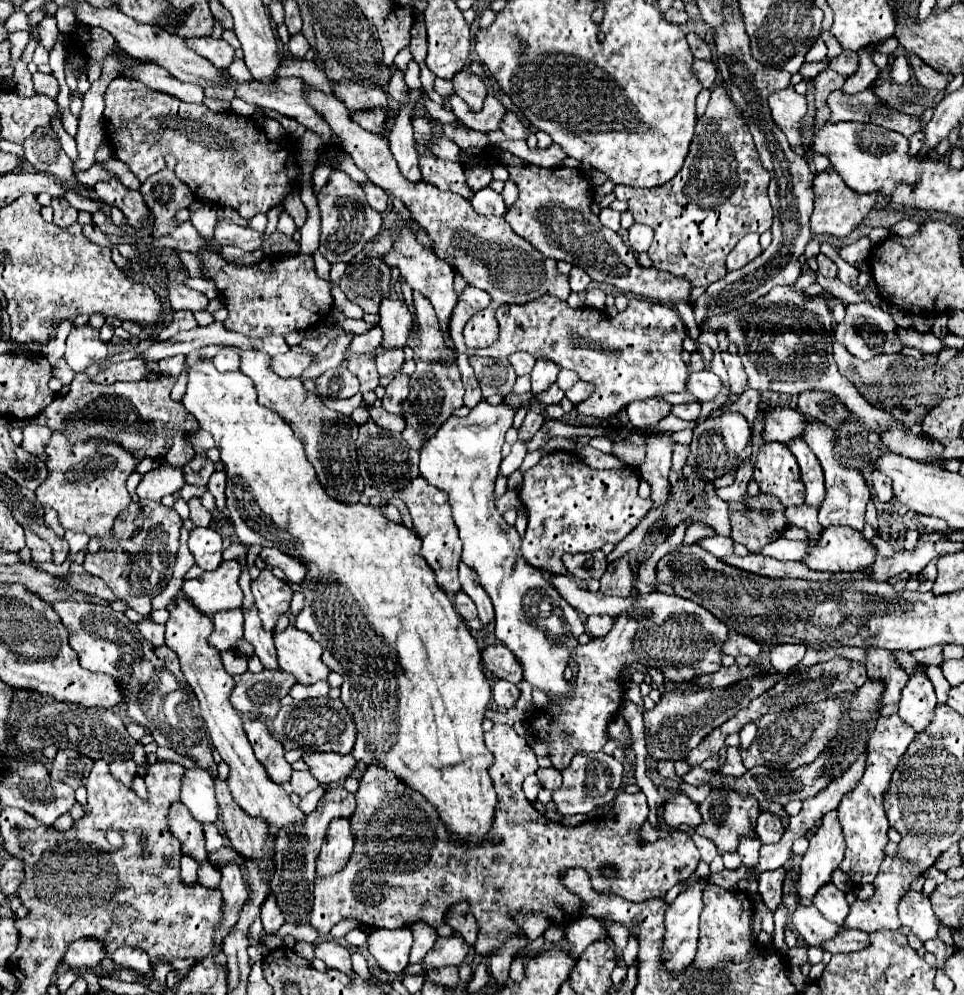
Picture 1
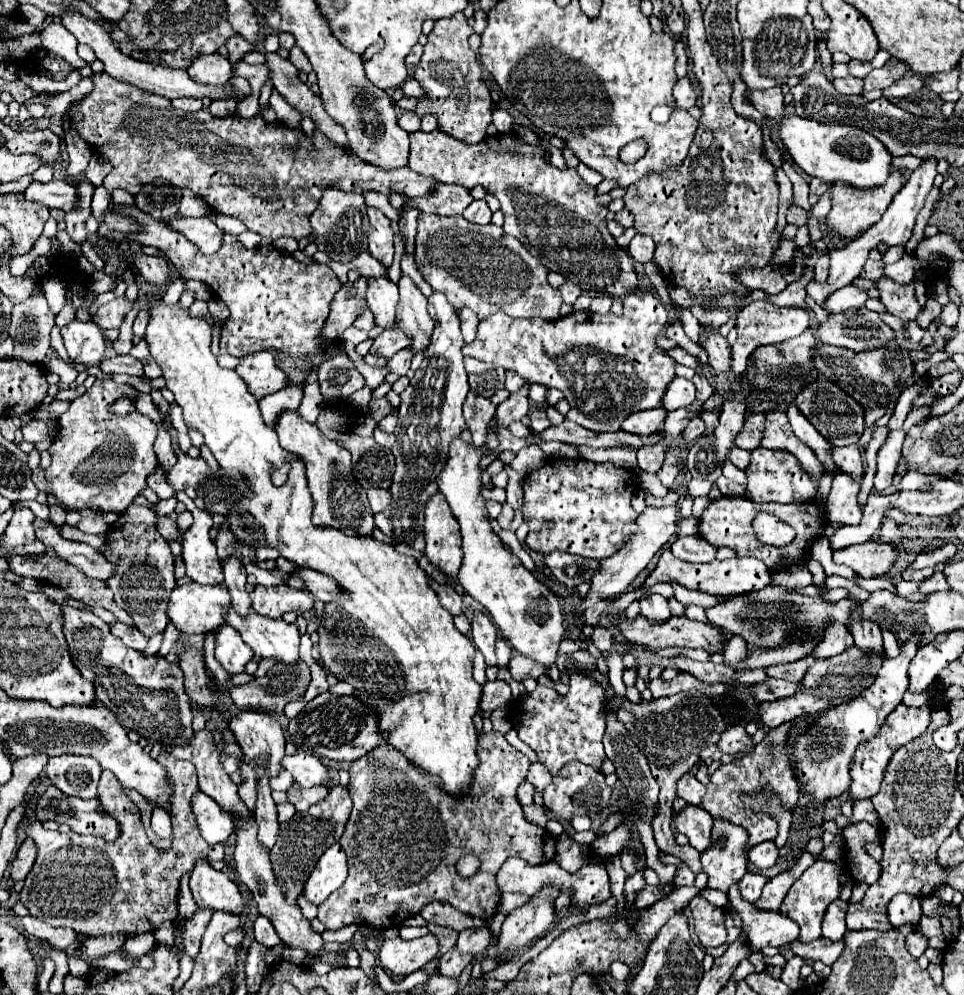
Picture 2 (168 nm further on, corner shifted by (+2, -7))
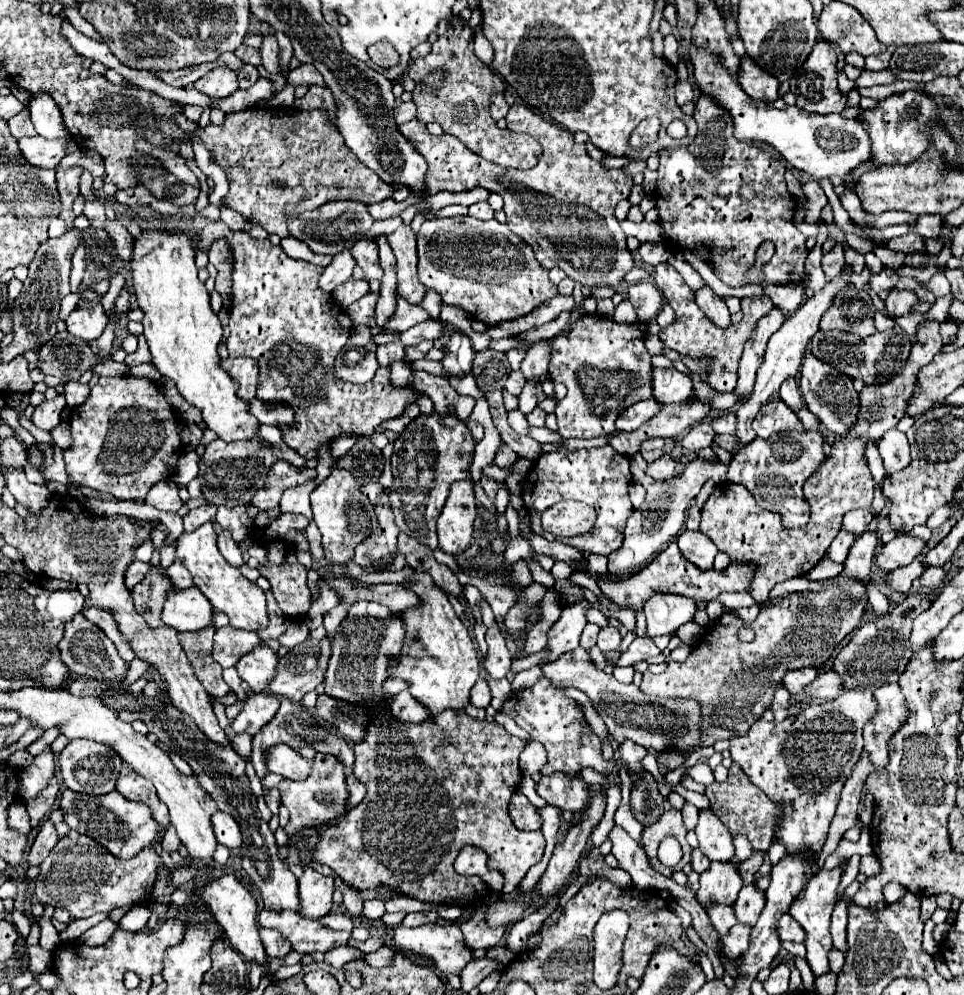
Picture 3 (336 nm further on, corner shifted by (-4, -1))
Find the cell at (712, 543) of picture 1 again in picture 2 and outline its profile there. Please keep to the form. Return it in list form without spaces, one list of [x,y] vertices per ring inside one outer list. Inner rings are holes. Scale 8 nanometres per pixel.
[[[684,535],[672,543],[672,553],[688,563],[710,563],[714,561],[716,547],[696,535]]]

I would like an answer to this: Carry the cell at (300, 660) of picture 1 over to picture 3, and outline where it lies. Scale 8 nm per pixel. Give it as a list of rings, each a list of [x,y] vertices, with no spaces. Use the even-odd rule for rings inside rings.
[[[204,523],[192,533],[182,533],[178,537],[176,557],[184,561],[184,567],[192,573],[194,585],[210,599],[216,611],[224,611],[230,619],[232,627],[244,631],[262,631],[268,627],[268,613],[266,613],[266,597],[256,583],[250,583],[246,577],[240,575],[238,569],[230,567],[226,559],[220,555],[216,545],[216,533],[212,523]]]

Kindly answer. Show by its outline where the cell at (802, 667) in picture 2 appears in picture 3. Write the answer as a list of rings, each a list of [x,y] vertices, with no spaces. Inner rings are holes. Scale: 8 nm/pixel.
[[[802,667],[802,669],[796,669],[796,671],[788,671],[782,679],[784,687],[790,691],[790,693],[800,693],[800,689],[804,689],[810,681],[814,681],[814,677],[818,675],[818,669],[812,669],[812,667]]]

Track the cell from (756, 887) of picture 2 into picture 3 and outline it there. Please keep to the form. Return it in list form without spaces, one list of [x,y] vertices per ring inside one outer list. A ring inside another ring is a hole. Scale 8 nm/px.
[[[754,883],[744,885],[738,893],[736,903],[734,903],[738,923],[754,925],[764,909],[764,905],[766,905],[766,893],[762,889],[758,889]]]

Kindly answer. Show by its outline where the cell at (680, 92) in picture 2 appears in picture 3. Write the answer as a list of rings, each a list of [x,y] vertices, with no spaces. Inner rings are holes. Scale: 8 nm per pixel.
[[[690,79],[678,81],[678,85],[676,85],[676,103],[684,105],[684,103],[690,103],[692,99],[694,99],[694,87],[692,87]]]

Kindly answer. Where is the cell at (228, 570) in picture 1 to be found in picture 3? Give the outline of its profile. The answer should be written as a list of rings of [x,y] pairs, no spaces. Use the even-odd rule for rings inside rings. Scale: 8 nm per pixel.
[[[196,585],[188,589],[170,589],[162,611],[162,621],[168,627],[176,631],[200,631],[212,623],[212,617],[212,603]]]

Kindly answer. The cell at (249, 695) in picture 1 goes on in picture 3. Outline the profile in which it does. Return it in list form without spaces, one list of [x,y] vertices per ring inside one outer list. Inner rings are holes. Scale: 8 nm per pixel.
[[[308,637],[304,643],[296,645],[292,651],[288,651],[280,661],[278,661],[278,667],[276,667],[276,677],[268,683],[268,693],[280,697],[280,699],[290,699],[294,703],[298,703],[302,699],[304,693],[316,689],[316,685],[320,685],[324,681],[324,673],[326,673],[326,667],[328,667],[328,659],[330,659],[330,645],[328,645],[328,639],[314,639],[314,637]]]

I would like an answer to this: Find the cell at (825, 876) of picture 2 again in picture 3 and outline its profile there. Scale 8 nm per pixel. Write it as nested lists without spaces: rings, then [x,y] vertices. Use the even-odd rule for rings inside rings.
[[[836,867],[836,869],[820,869],[810,879],[810,883],[804,887],[804,891],[800,891],[800,895],[794,899],[794,903],[790,907],[790,915],[808,933],[808,939],[804,943],[806,949],[808,949],[806,961],[808,961],[808,965],[810,965],[810,969],[812,969],[812,973],[816,977],[830,971],[830,967],[828,967],[828,951],[832,947],[832,941],[830,941],[830,915],[832,915],[832,909],[834,909],[834,903],[836,903],[840,879],[842,879],[842,869],[840,867]]]

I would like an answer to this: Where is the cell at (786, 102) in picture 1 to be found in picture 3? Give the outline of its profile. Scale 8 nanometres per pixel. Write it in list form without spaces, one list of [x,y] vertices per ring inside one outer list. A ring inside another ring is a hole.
[[[750,57],[742,59],[740,65],[742,71],[742,79],[740,79],[740,87],[758,101],[766,101],[772,103],[778,99],[778,91],[780,91],[780,81],[776,77],[770,77],[770,73],[762,73],[762,69],[758,69],[758,65],[754,65],[750,61]]]

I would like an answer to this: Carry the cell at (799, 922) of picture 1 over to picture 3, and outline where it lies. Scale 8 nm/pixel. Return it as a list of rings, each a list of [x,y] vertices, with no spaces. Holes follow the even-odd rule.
[[[734,925],[728,933],[728,937],[722,937],[722,953],[726,953],[726,957],[740,957],[742,953],[748,951],[750,947],[750,935],[752,935],[752,925]]]

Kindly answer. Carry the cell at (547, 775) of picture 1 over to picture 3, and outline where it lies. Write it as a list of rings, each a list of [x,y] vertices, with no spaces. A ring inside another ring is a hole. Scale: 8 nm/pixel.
[[[528,741],[526,749],[522,751],[520,765],[522,765],[524,775],[540,773],[542,767],[546,765],[546,749],[544,749],[544,745],[538,743],[538,741]]]

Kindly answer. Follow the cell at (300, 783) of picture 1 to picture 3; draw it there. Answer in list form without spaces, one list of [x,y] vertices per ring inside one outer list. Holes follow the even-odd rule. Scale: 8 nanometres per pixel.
[[[316,753],[316,757],[314,757],[314,773],[310,773],[308,779],[304,779],[304,781],[286,779],[286,781],[282,781],[278,785],[278,789],[282,791],[282,803],[290,811],[290,821],[284,827],[288,831],[288,835],[294,835],[294,831],[298,831],[300,827],[316,825],[316,823],[324,823],[324,821],[334,821],[334,819],[344,815],[346,797],[348,797],[348,793],[346,793],[346,777],[344,777],[342,763],[334,755]]]

